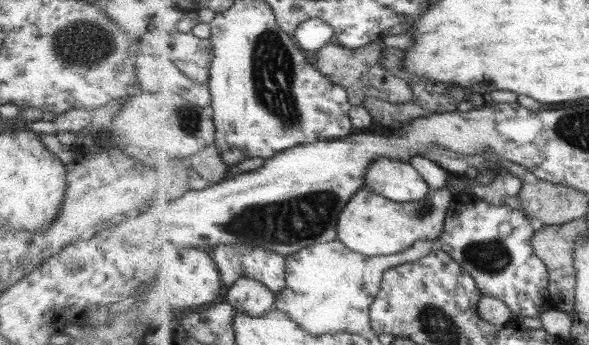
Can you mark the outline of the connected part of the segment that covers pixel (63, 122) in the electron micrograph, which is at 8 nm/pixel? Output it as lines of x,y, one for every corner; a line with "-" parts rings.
74,108
56,115
54,120
44,122
38,120
28,124
27,129
38,136
56,135
59,131
69,131
76,133
78,130
86,128
91,120
91,111

